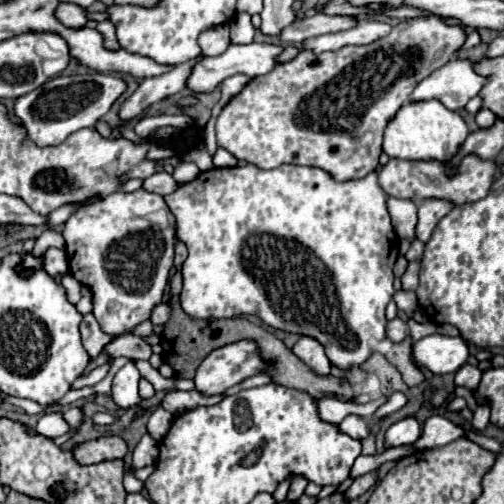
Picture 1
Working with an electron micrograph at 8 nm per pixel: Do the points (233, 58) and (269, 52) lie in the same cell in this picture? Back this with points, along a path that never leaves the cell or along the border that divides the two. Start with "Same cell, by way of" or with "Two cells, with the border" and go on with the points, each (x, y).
Same cell, by way of (251, 51)

